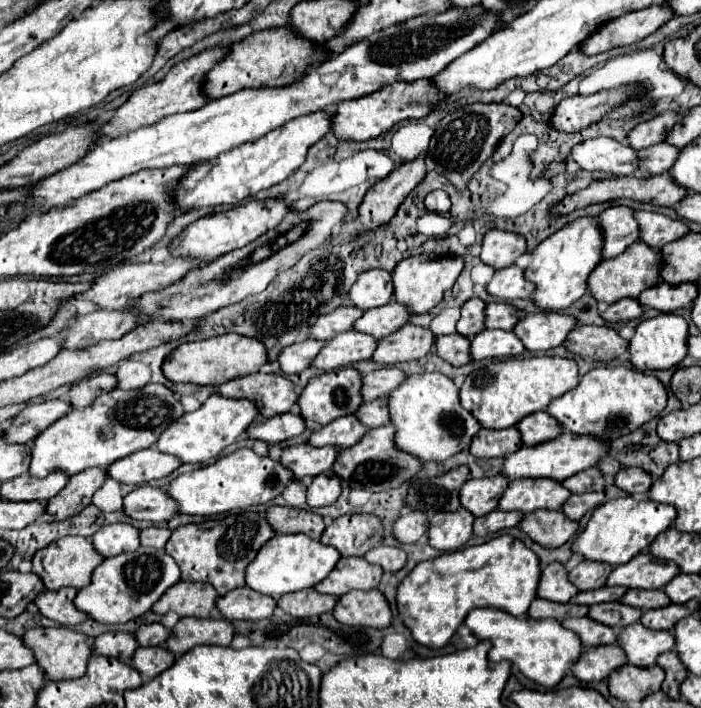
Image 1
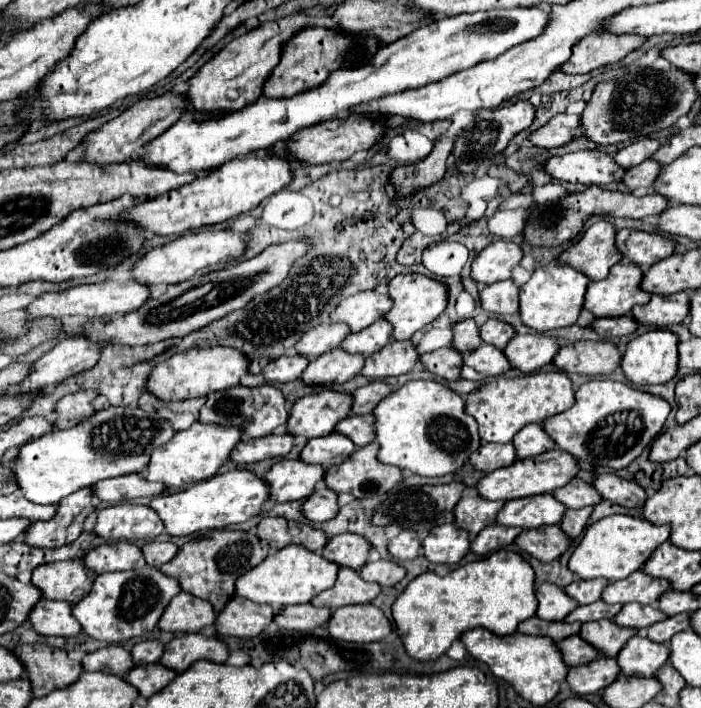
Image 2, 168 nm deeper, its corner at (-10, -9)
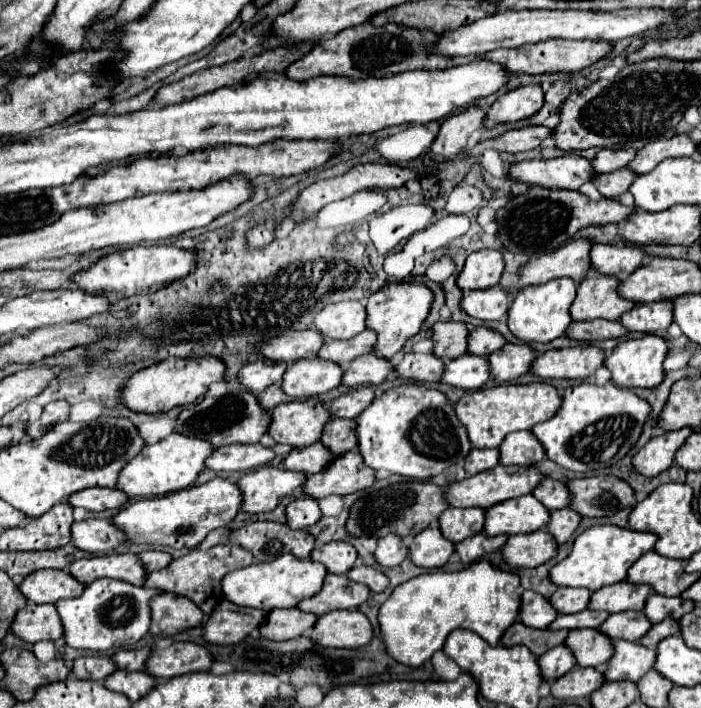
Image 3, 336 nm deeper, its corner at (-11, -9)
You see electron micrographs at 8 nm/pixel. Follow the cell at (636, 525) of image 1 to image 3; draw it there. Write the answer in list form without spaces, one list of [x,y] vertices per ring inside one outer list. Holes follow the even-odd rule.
[[[594,525],[576,537],[570,555],[552,567],[550,579],[556,585],[586,587],[590,591],[624,581],[626,573],[634,565],[634,561],[638,557],[642,557],[644,553],[652,551],[656,541],[658,541],[658,537],[654,533],[634,531],[634,529],[616,527],[616,525]]]

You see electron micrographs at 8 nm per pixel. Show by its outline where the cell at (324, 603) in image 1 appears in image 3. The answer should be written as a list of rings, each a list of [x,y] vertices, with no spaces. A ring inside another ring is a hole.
[[[298,607],[292,609],[272,609],[262,625],[260,625],[260,633],[266,639],[274,639],[274,641],[284,641],[284,639],[294,639],[298,635],[304,635],[312,629],[314,621],[318,617],[312,613],[304,613]]]

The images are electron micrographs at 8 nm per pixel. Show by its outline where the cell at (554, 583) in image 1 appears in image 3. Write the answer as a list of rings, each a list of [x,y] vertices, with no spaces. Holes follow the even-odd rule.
[[[536,591],[522,593],[522,607],[520,607],[520,621],[534,629],[548,627],[558,617],[556,609],[552,609],[550,599],[542,597]]]

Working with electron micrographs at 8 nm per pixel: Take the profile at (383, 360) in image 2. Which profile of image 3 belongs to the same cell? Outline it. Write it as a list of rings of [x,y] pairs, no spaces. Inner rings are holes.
[[[366,353],[356,357],[348,365],[344,365],[342,385],[348,385],[348,387],[380,385],[392,373],[394,373],[394,365],[388,359],[376,357],[376,353]]]

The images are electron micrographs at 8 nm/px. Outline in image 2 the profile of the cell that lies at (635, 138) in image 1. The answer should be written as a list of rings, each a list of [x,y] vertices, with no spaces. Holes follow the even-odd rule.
[[[643,137],[623,149],[619,149],[615,155],[613,155],[613,161],[623,167],[623,169],[629,169],[629,167],[635,167],[639,165],[641,161],[649,159],[651,153],[655,153],[655,149],[659,147],[659,141],[655,139],[649,139],[649,137]]]

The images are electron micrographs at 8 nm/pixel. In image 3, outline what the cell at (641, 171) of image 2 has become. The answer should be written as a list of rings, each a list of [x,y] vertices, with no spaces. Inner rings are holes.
[[[624,167],[624,169],[618,169],[618,171],[612,171],[612,173],[604,173],[604,175],[596,175],[592,179],[592,183],[598,187],[600,195],[608,197],[608,199],[614,199],[618,195],[622,195],[624,191],[630,189],[634,177],[638,173],[632,173],[632,169]]]

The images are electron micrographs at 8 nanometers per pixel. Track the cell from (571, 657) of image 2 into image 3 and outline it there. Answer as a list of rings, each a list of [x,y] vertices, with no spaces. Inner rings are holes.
[[[560,645],[560,647],[550,649],[548,653],[544,653],[538,663],[540,663],[544,679],[554,681],[554,679],[562,677],[564,673],[568,673],[570,669],[576,667],[576,657],[566,645]]]

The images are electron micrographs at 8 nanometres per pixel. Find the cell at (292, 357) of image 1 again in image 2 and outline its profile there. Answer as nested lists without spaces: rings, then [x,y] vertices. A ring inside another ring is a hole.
[[[297,353],[283,355],[283,357],[271,361],[269,365],[263,367],[263,379],[269,385],[295,381],[295,379],[299,379],[299,373],[303,373],[307,363],[309,363],[309,359],[307,357],[299,357]]]

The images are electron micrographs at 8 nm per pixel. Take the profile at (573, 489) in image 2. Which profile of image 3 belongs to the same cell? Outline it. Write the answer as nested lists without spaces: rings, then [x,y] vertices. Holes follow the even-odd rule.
[[[544,479],[534,491],[532,495],[542,503],[546,505],[550,511],[554,509],[564,509],[564,507],[570,507],[570,489],[566,483],[562,481],[552,481],[552,479]]]

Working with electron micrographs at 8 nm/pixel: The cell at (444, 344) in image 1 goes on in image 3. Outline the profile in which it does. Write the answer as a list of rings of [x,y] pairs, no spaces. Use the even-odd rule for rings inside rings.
[[[406,353],[396,365],[398,377],[412,381],[440,381],[444,373],[444,361],[434,353]]]

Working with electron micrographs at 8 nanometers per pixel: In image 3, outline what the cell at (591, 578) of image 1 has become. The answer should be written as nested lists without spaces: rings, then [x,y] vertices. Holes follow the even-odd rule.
[[[558,587],[556,593],[550,597],[552,605],[556,607],[558,613],[578,613],[578,611],[584,611],[588,607],[588,601],[590,601],[590,595],[588,589],[564,589],[564,587]]]

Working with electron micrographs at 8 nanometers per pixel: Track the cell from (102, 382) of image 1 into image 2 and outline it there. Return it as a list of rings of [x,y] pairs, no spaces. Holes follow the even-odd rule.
[[[77,391],[77,393],[69,393],[63,399],[59,399],[55,405],[57,417],[53,419],[55,429],[69,429],[69,427],[75,427],[79,421],[87,419],[93,413],[91,401],[95,397],[97,397],[97,393]]]

